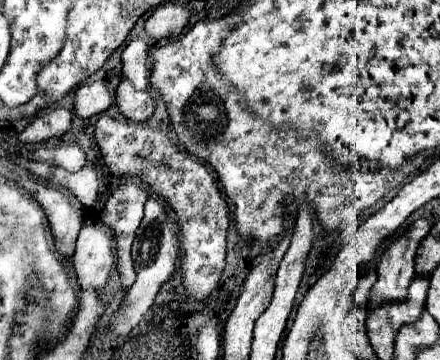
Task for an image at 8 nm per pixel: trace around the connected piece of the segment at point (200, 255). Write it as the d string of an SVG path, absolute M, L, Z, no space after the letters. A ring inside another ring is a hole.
M103 114L95 124L95 140L113 176L139 178L175 210L183 250L185 300L205 300L217 288L225 268L225 236L229 228L229 208L211 170L201 160L193 160L175 148L165 132L131 124L125 118Z

